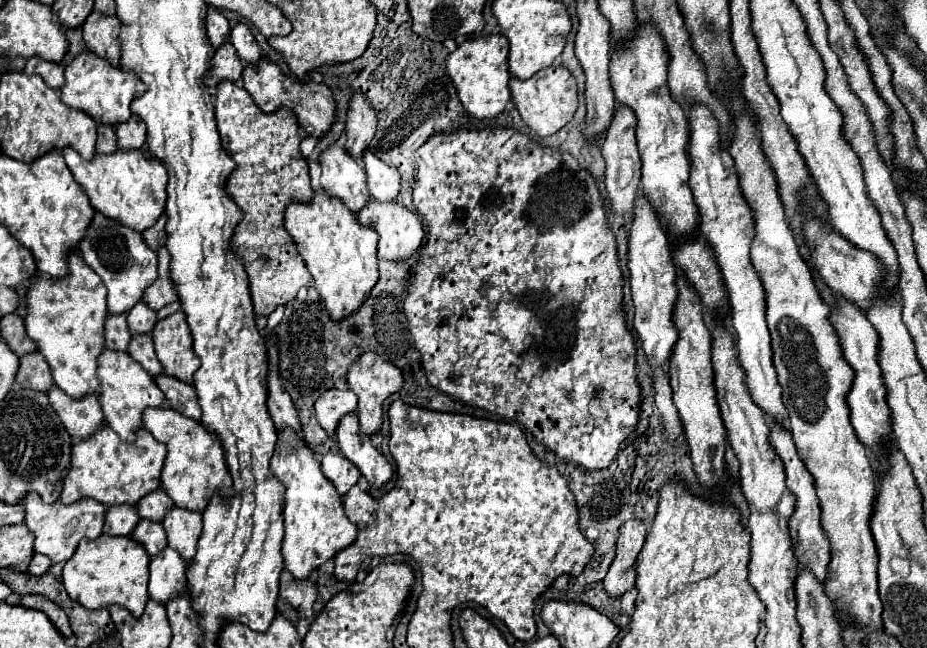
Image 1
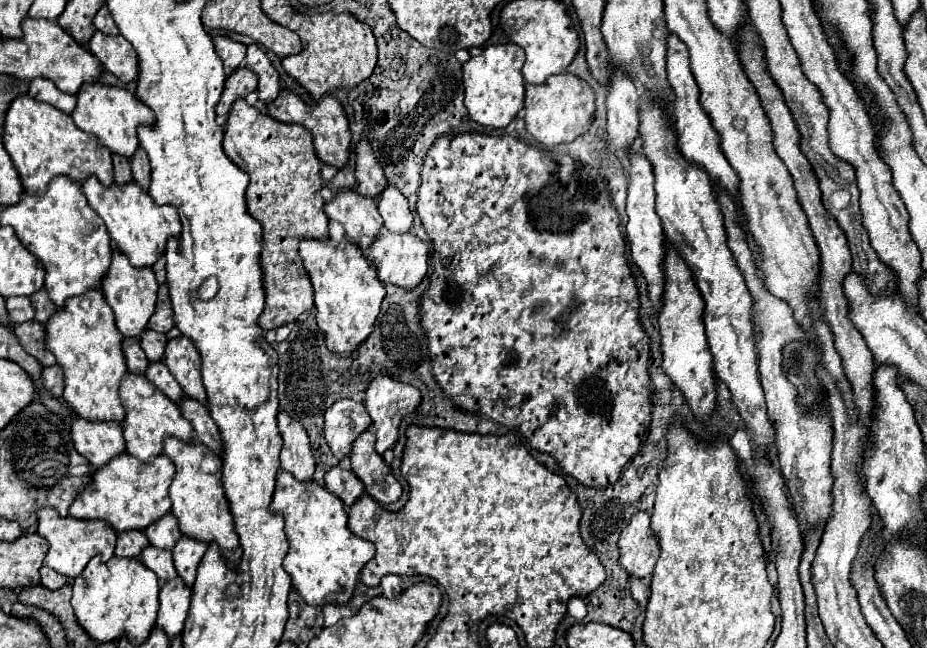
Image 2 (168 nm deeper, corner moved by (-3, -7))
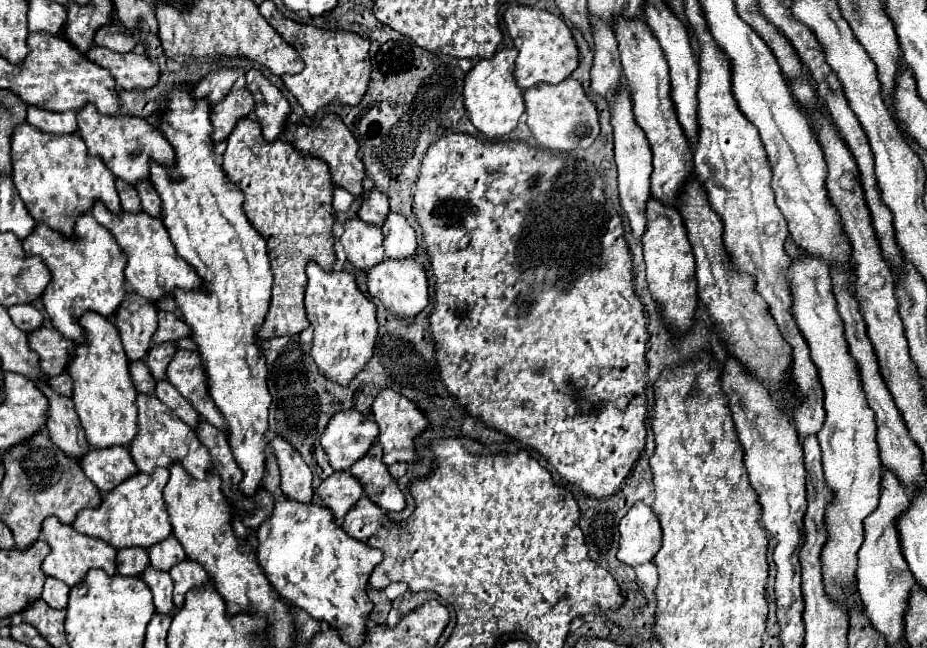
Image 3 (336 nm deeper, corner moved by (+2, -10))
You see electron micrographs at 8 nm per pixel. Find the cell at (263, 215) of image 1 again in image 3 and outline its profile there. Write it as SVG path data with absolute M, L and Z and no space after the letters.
M242 117L228 137L222 169L230 181L242 187L244 213L268 245L274 287L270 309L258 331L258 337L272 339L280 335L296 335L308 327L304 311L308 261L316 259L316 263L328 271L336 261L332 237L334 183L328 175L328 167L314 155L302 155L288 141L266 141L260 125L250 117Z

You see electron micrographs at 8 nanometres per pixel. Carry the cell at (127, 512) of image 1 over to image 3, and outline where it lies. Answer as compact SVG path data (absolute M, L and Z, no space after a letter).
M142 547L118 549L116 567L120 575L140 575L140 571L148 567L148 551Z

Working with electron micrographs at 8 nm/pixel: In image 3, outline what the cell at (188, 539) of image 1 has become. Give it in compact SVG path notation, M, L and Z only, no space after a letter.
M184 559L180 563L176 563L170 569L172 581L174 581L174 605L180 609L184 603L184 595L188 589L192 587L200 587L208 581L208 573L204 571L204 567L192 559Z

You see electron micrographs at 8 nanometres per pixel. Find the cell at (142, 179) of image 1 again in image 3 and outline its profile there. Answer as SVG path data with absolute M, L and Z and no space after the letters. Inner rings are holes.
M116 179L116 191L120 195L120 203L124 207L122 213L112 213L104 207L104 203L96 201L90 209L90 215L102 225L106 227L114 239L118 241L120 249L124 251L126 255L126 269L124 269L124 275L126 275L126 281L128 285L132 285L132 289L142 295L142 297L150 297L154 301L158 301L162 295L174 291L176 287L180 289L196 289L202 285L200 277L196 275L196 271L176 253L176 247L172 245L170 241L170 235L166 231L166 227L162 225L160 219L148 215L146 211L140 211L140 199L136 195L136 189L126 183L124 179ZM128 211L140 211L140 213L128 213Z

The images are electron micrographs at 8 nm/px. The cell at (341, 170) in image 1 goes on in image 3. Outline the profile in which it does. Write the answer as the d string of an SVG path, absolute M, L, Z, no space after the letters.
M360 217L348 219L344 223L344 233L340 237L340 243L346 251L348 261L358 269L374 267L384 259L380 227L366 223Z

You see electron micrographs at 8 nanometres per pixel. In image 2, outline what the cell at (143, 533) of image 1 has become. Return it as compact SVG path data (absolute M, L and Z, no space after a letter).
M149 546L149 548L145 548L145 552L141 554L141 560L143 560L143 566L147 566L149 570L153 570L161 582L177 578L177 570L175 570L175 566L173 566L171 552Z

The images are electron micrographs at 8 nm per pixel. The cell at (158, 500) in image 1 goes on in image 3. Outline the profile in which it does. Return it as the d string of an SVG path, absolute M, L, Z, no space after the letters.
M174 535L152 545L148 549L148 553L150 553L150 565L160 569L160 571L170 571L172 563L180 563L180 559L186 557L180 541Z

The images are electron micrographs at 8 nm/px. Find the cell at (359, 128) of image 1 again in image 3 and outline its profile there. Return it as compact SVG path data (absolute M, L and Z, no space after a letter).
M368 187L362 195L358 217L364 219L366 223L380 225L380 223L384 223L388 211L390 211L390 207L388 207L384 191L380 191L378 187Z

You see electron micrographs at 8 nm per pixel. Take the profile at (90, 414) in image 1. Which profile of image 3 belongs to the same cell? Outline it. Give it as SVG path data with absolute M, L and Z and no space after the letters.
M122 445L104 449L90 447L90 451L80 459L80 465L88 479L96 483L102 493L110 491L116 483L122 483L126 477L138 473L128 449Z

